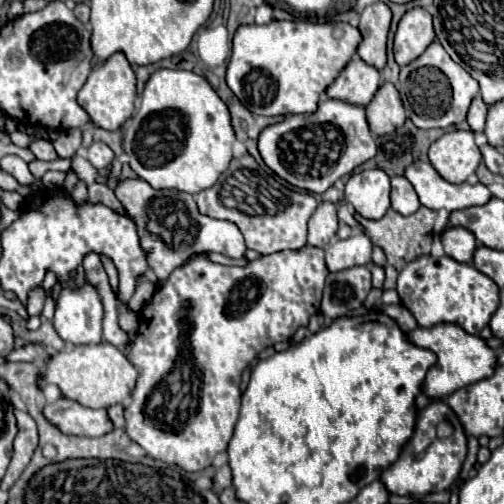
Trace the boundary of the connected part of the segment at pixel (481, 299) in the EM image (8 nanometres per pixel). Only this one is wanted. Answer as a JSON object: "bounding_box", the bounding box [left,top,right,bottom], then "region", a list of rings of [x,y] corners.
{"bounding_box":[397,256,501,334],"region":[[[421,256],[407,264],[407,268],[399,274],[397,292],[401,306],[415,316],[419,326],[449,322],[461,326],[467,334],[479,334],[489,324],[501,302],[499,288],[491,278],[481,274],[475,266],[459,264],[449,256]]]}

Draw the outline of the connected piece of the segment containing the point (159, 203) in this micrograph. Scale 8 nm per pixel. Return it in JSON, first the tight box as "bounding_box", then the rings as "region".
{"bounding_box":[115,180,247,280],"region":[[[121,180],[115,188],[119,202],[127,214],[135,220],[143,248],[151,252],[147,262],[151,264],[153,278],[167,280],[169,274],[181,266],[193,252],[219,252],[233,260],[245,258],[247,246],[239,228],[227,220],[211,220],[195,208],[195,198],[185,192],[155,192],[145,180]]]}

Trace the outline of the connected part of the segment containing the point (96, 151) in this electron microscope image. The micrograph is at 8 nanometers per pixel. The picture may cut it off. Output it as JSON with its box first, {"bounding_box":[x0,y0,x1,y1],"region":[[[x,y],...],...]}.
{"bounding_box":[87,142,113,170],"region":[[[95,142],[95,144],[91,144],[89,150],[87,150],[87,160],[89,160],[97,170],[101,170],[101,168],[107,168],[107,166],[111,164],[113,152],[111,152],[111,148],[107,148],[107,144]]]}

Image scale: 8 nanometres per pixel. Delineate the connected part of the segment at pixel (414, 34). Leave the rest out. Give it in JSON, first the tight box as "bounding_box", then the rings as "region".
{"bounding_box":[395,8,435,68],"region":[[[425,8],[409,10],[395,32],[395,62],[403,68],[417,60],[435,40],[433,20]]]}

